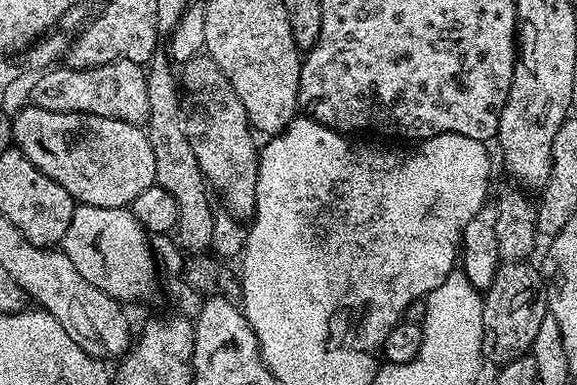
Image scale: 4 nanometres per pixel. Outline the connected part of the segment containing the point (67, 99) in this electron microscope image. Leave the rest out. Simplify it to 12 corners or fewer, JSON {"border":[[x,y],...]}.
{"border":[[146,67],[46,69],[28,98],[47,112],[148,123]]}

